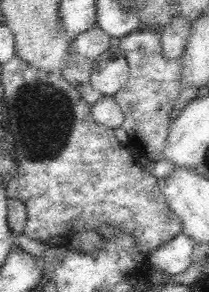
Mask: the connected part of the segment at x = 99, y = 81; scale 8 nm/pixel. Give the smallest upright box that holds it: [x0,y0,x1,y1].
[90,37,129,96]

